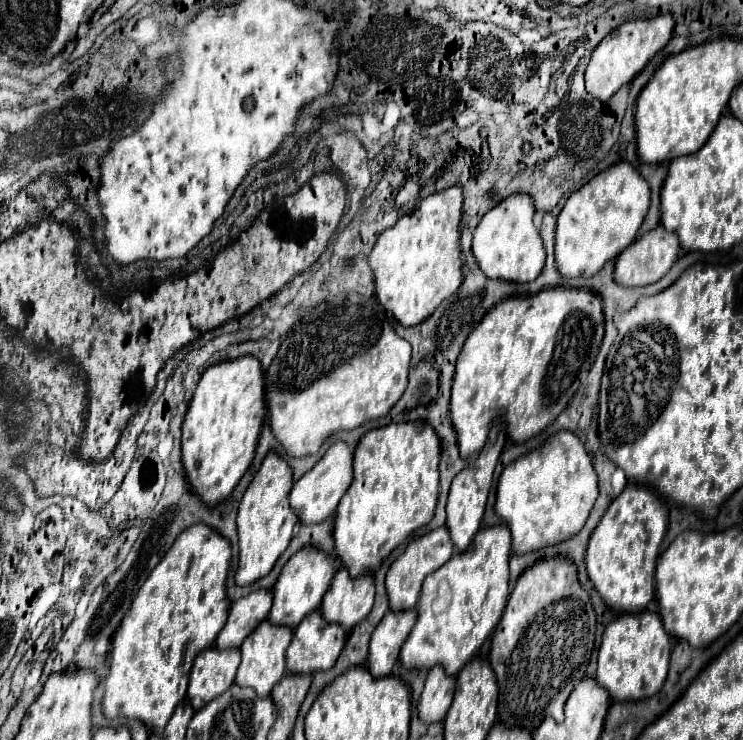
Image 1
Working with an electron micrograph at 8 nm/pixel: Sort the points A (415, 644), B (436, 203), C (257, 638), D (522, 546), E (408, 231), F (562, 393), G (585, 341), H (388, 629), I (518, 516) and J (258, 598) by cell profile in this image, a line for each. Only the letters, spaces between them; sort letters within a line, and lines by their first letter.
A
B E
C
D I
F G
H
J

